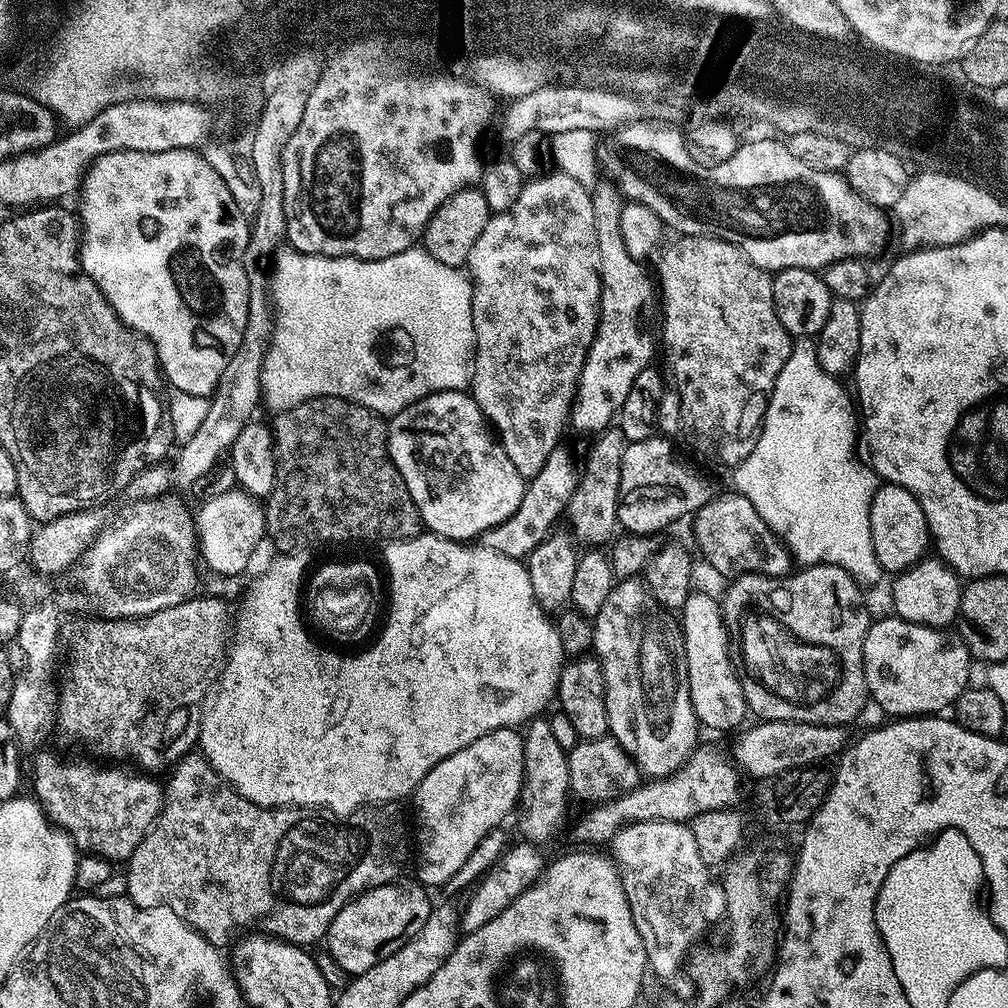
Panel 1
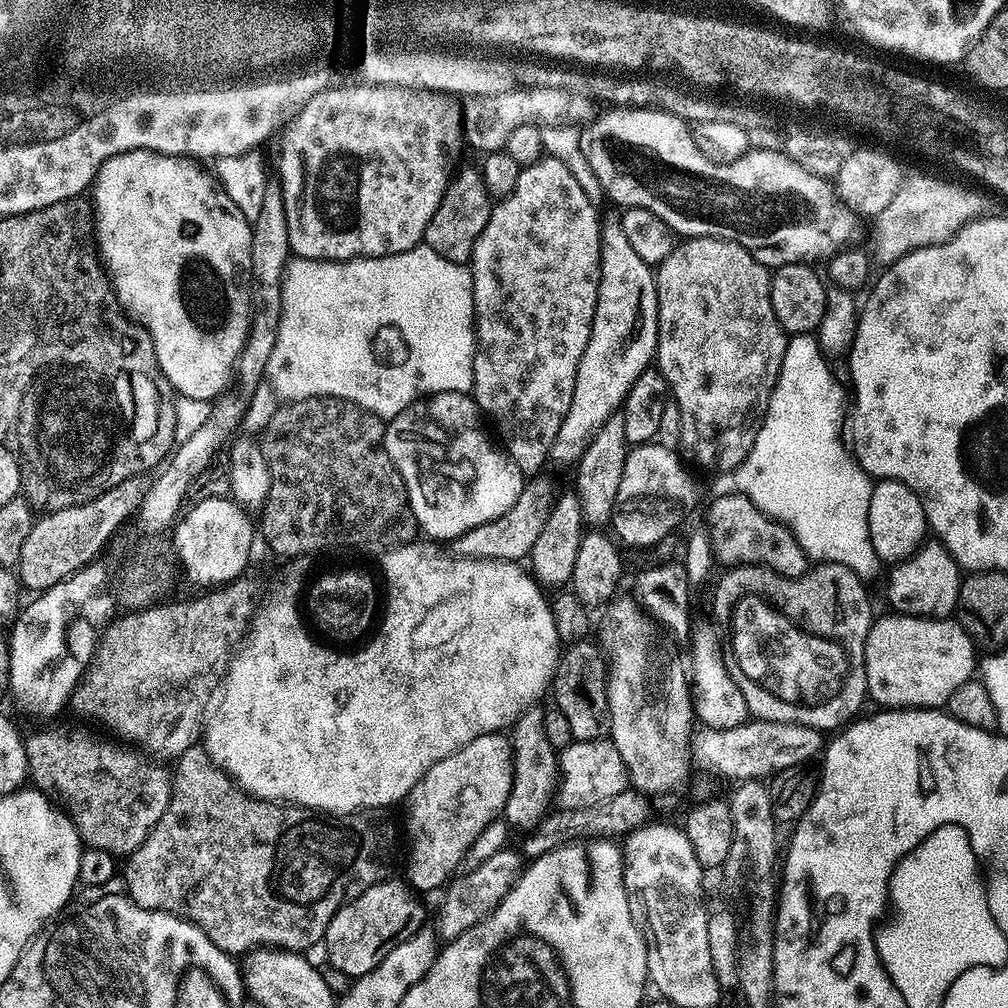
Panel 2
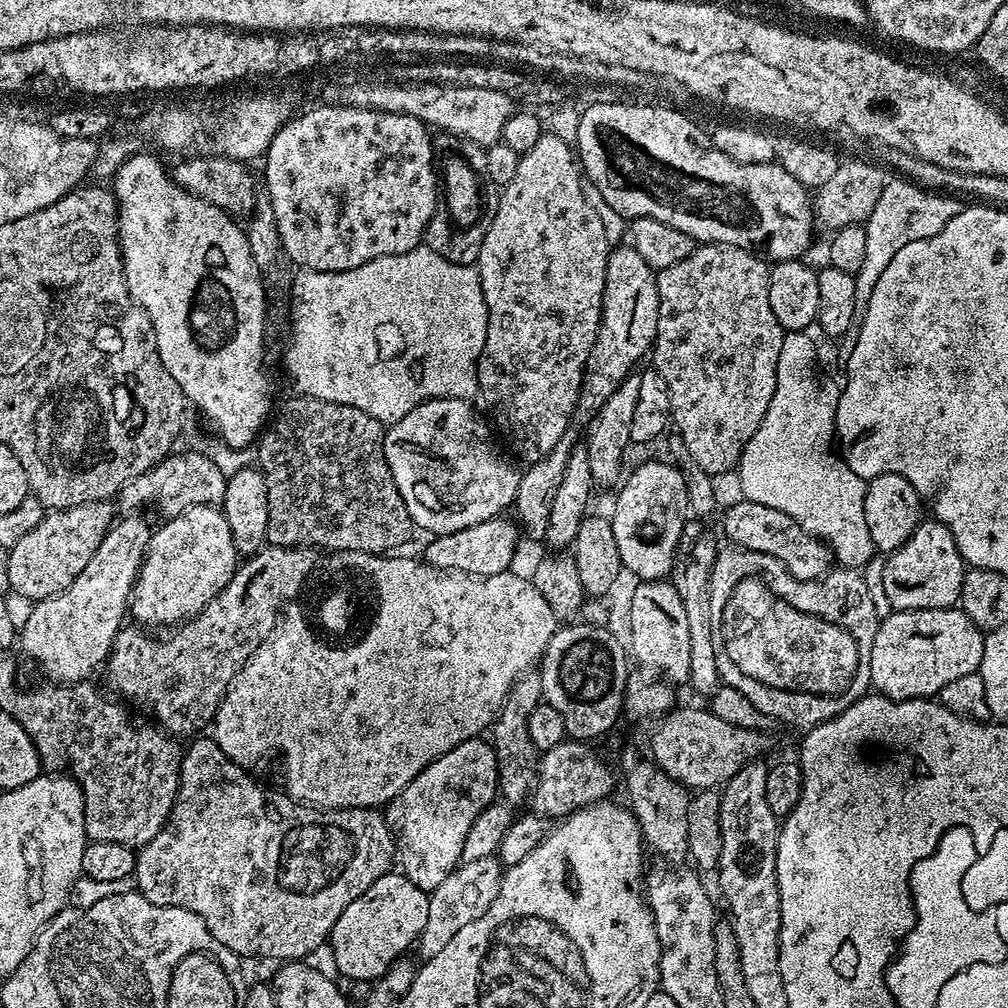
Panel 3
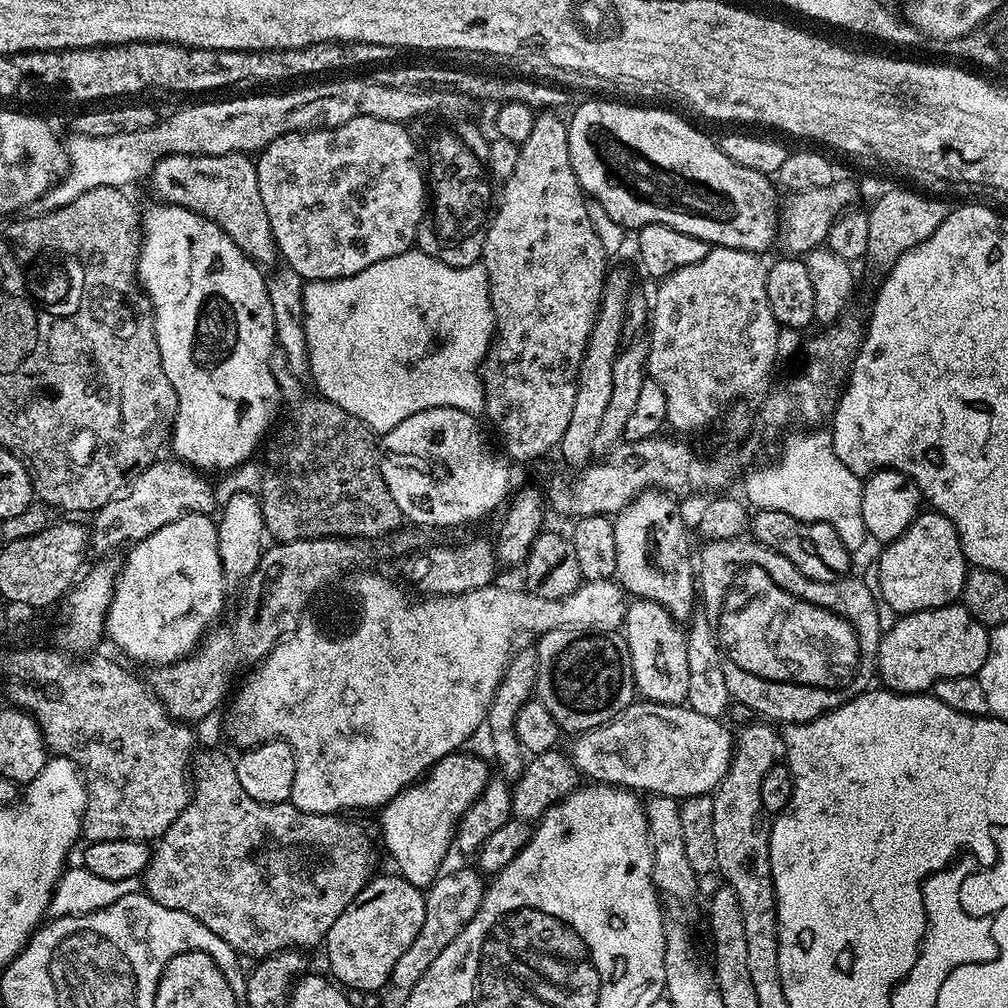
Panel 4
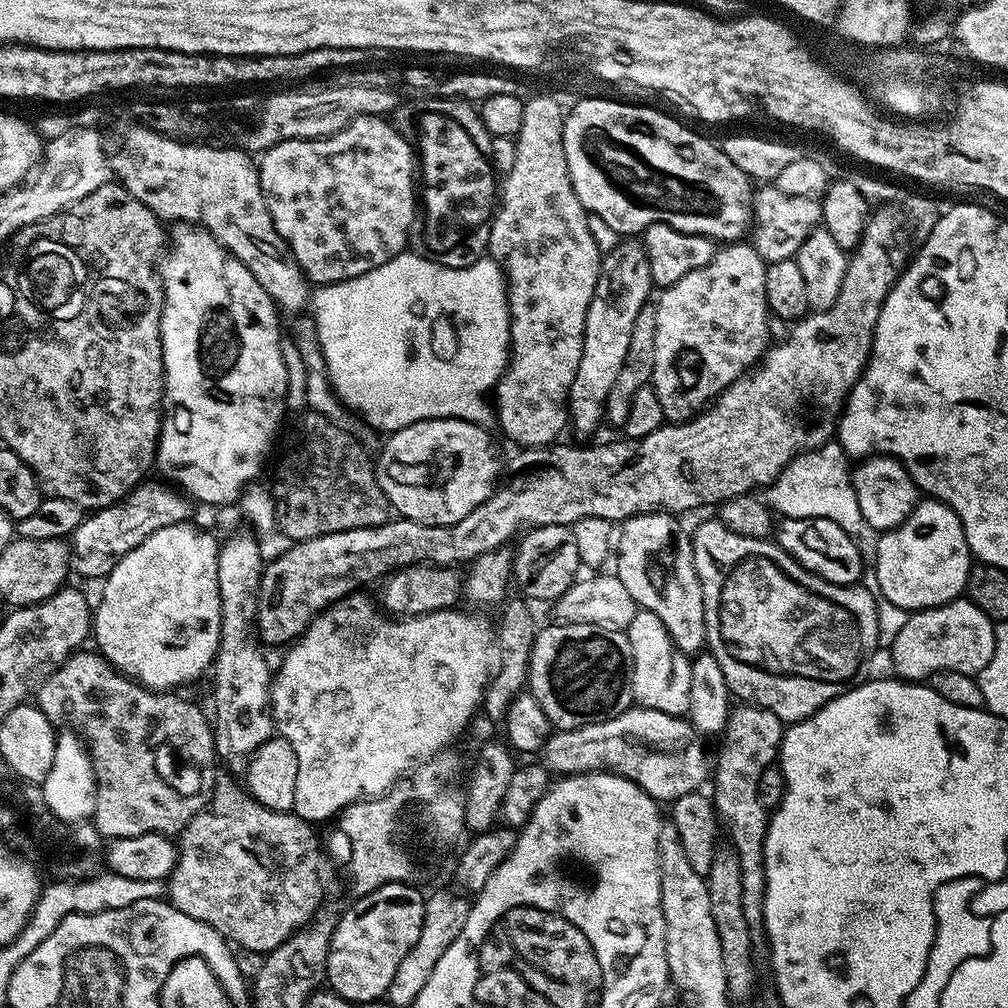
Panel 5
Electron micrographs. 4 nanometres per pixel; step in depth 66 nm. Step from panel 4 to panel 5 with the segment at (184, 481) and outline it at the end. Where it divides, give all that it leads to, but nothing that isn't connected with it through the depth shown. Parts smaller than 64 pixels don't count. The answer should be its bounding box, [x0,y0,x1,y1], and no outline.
[70,483,194,581]

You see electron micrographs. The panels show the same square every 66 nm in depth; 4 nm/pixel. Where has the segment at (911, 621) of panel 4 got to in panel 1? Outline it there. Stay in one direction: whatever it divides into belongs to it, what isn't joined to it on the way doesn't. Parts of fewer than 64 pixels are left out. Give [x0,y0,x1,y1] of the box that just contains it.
[864,614,974,718]

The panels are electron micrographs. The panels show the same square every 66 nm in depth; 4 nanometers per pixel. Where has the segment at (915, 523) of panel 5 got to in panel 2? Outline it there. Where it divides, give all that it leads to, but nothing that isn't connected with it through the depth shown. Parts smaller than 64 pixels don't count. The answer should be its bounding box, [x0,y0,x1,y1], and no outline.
[888,538,962,618]

